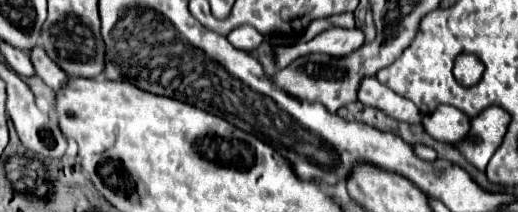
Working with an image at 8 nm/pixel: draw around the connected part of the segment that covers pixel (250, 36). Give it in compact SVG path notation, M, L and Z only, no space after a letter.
M241 26L241 28L235 28L235 30L227 36L227 40L229 40L233 46L237 46L239 50L249 52L249 50L257 48L257 46L265 40L265 36L259 34L253 26Z

